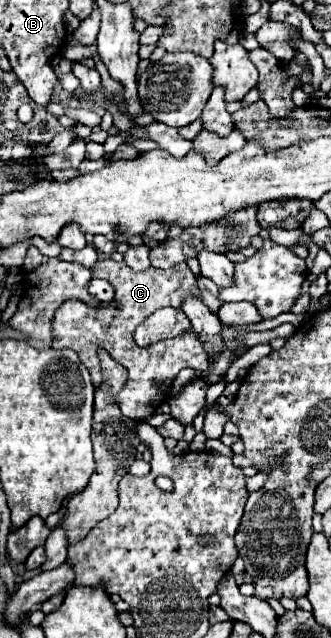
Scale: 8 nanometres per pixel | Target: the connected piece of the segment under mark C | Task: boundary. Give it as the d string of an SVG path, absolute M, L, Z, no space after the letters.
M109 258L99 260L93 268L97 278L105 278L115 288L115 298L105 304L101 310L85 306L83 302L63 302L63 306L55 312L53 320L53 348L71 348L75 350L75 332L85 332L85 348L89 356L97 356L97 348L105 348L109 356L129 370L129 377L125 388L117 394L117 404L123 416L131 420L143 420L157 412L157 408L169 400L172 384L178 373L187 368L205 368L205 350L194 331L185 332L179 336L166 339L147 348L139 347L133 340L135 328L151 316L155 310L165 306L181 306L181 298L185 294L197 294L197 282L193 272L187 268L185 262L159 270L149 268L145 272L133 272L127 264L117 264Z

